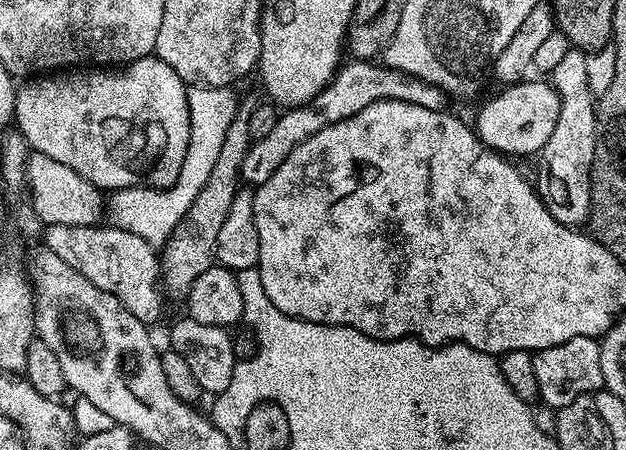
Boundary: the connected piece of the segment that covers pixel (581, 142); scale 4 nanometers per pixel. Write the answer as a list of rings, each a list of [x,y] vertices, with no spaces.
[[[572,49],[564,53],[560,65],[552,73],[552,84],[559,95],[560,113],[556,127],[544,145],[538,160],[536,190],[548,213],[565,227],[581,228],[590,217],[590,174],[592,157],[596,153],[598,116],[596,96],[588,89],[586,51]]]

